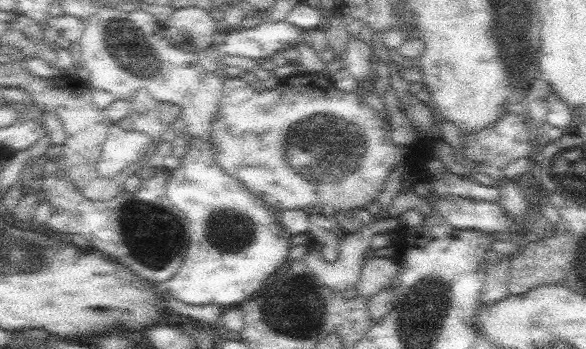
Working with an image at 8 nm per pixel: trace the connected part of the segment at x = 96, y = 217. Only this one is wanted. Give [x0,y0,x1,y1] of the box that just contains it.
[38,159,190,283]

